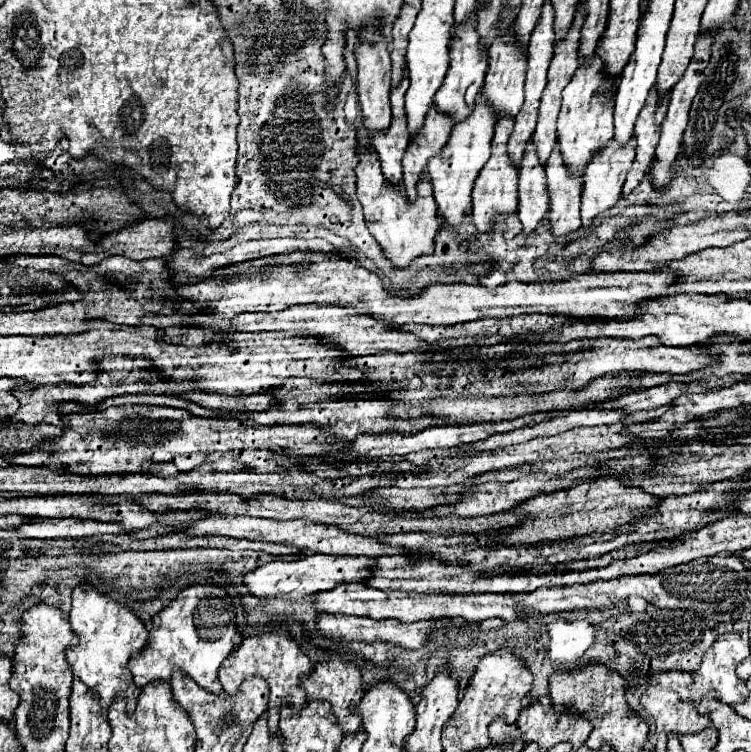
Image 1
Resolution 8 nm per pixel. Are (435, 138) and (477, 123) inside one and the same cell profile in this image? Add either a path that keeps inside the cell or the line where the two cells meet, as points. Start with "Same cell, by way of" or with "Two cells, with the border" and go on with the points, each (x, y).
Two cells, with the border (425, 173), (429, 159), (432, 159), (436, 154), (440, 154), (441, 149), (445, 146), (454, 122)

